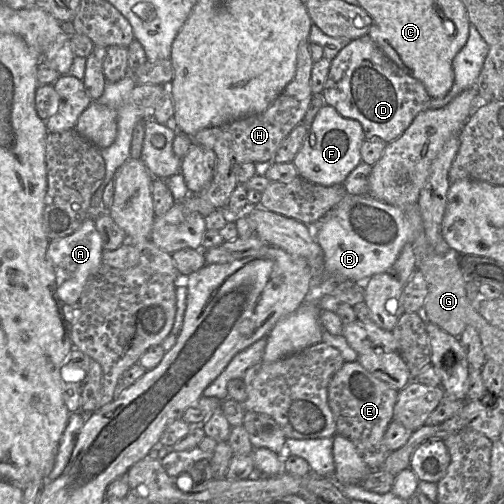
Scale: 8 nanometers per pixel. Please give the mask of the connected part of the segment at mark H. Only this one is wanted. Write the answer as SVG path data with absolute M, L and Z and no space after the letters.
M304 41L300 44L299 49L298 49L298 54L297 54L296 73L295 73L295 76L294 76L293 80L286 86L286 88L279 95L279 97L265 111L263 111L259 114L251 114L251 115L248 115L248 116L237 118L237 119L234 119L234 120L232 120L230 122L227 122L227 123L225 123L223 125L220 125L220 126L200 130L195 135L191 136L192 142L197 143L197 144L202 145L202 146L205 146L207 148L210 148L216 154L216 167L215 167L214 176L212 178L211 183L201 193L191 193L191 194L200 195L202 198L204 198L206 201L211 203L216 208L225 208L228 201L229 201L229 199L230 199L230 196L231 196L232 192L234 191L234 189L239 184L237 182L237 173L238 173L238 169L241 167L241 165L244 164L244 163L254 163L255 164L255 163L261 163L261 162L267 162L267 161L272 161L273 160L273 157L274 157L275 153L277 152L277 150L279 149L279 147L280 147L281 143L283 142L283 140L290 134L290 132L298 124L302 123L302 121L304 119L304 116L306 114L306 111L307 111L307 109L309 107L309 104L311 102L311 99L312 99L311 74L312 74L312 67L313 67L314 63L313 63L312 58L311 58L311 54L310 54L310 50L309 50L309 44L310 44L309 41Z

